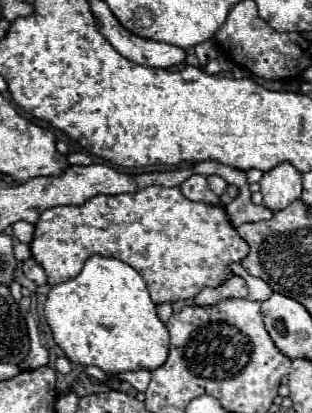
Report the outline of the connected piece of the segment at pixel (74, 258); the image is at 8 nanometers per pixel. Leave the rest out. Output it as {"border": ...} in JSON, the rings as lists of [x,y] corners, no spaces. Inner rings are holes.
{"border":[[[151,185],[129,195],[100,194],[98,199],[89,199],[85,205],[47,209],[41,213],[31,241],[31,255],[45,269],[47,283],[51,287],[77,277],[83,269],[83,263],[91,255],[103,255],[121,259],[131,265],[147,283],[153,303],[175,303],[181,299],[191,299],[203,287],[221,285],[231,275],[229,265],[233,261],[241,261],[247,251],[249,245],[231,227],[225,205],[195,203],[189,201],[179,191],[179,187],[165,189],[159,185]]]}

